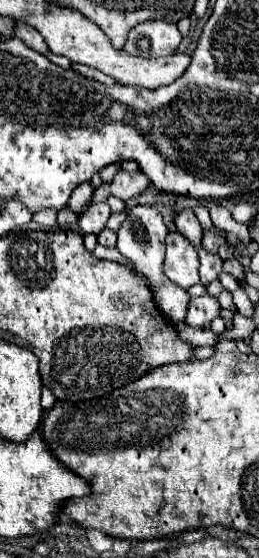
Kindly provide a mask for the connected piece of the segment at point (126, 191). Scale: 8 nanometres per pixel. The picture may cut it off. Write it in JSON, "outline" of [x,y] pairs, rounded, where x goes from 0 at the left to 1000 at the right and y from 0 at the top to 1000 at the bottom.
{"outline":[[[459,306],[436,321],[429,332],[390,332],[367,339],[367,353],[359,360],[367,364],[390,364],[390,360],[413,360],[421,349],[467,357],[467,360],[490,360],[506,353],[529,353],[544,349],[560,339],[575,335],[575,321],[552,314],[552,310],[490,310],[490,306]]]}

